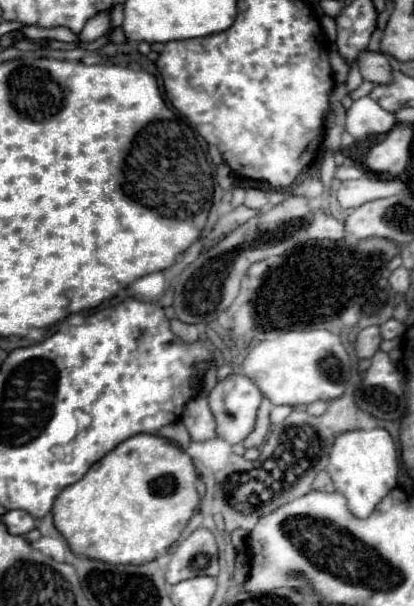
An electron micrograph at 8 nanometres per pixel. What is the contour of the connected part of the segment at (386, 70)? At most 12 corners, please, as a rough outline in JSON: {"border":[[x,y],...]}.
{"border":[[363,51],[359,69],[365,81],[385,85],[393,67],[383,53]]}

